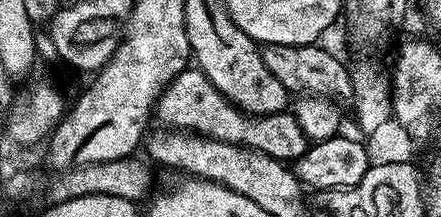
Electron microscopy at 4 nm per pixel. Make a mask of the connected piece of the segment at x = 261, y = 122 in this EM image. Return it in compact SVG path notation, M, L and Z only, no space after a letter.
M186 68L182 74L175 76L175 80L171 80L171 84L157 101L155 118L161 121L158 123L162 127L201 134L204 138L230 142L236 146L246 146L286 164L292 164L303 157L311 145L296 113L284 109L277 114L247 114L226 100L219 88L215 88L215 84L207 80L204 72L196 68Z

